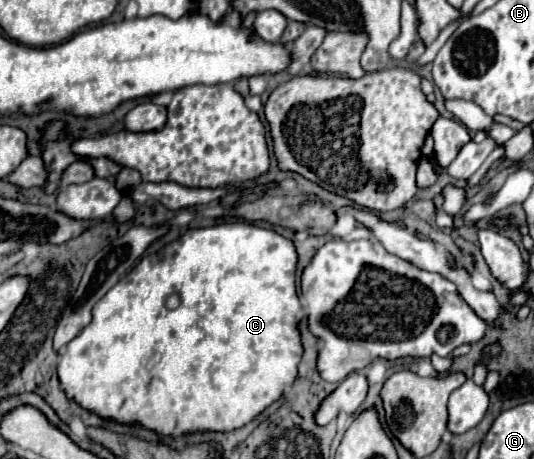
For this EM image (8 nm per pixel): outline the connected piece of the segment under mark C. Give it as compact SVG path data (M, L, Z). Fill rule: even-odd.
M222 223L202 229L190 229L178 241L172 241L164 247L162 255L148 255L140 261L140 265L122 281L118 281L92 309L92 321L82 329L82 333L66 345L66 351L60 355L58 377L62 387L70 399L80 403L84 409L106 417L116 419L120 423L142 423L144 427L164 433L164 435L182 435L190 431L234 431L250 423L256 415L260 415L266 407L278 401L284 393L286 383L292 385L298 375L298 363L304 353L298 317L302 311L300 299L296 295L296 263L298 253L290 239L278 235L276 231L262 229L250 223ZM170 295L178 295L180 305L176 309L166 307L166 299Z

